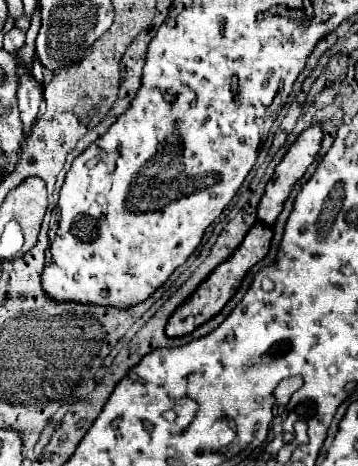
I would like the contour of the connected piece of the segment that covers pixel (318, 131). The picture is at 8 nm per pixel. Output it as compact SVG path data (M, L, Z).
M315 123L305 129L297 141L289 147L283 161L275 167L273 177L265 187L265 195L261 197L257 217L265 225L273 225L277 215L283 209L283 201L289 197L293 185L305 175L307 167L317 159L323 141L323 125Z

